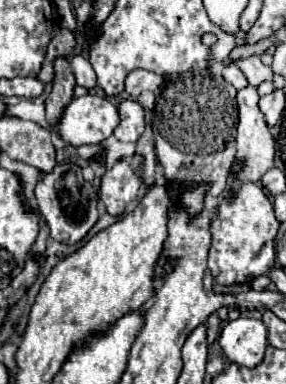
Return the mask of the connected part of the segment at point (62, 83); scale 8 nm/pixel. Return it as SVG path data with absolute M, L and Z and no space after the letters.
M60 56L54 60L54 80L52 80L52 92L46 98L46 120L50 126L54 126L60 116L64 106L70 102L74 96L74 74L70 70L68 58Z

